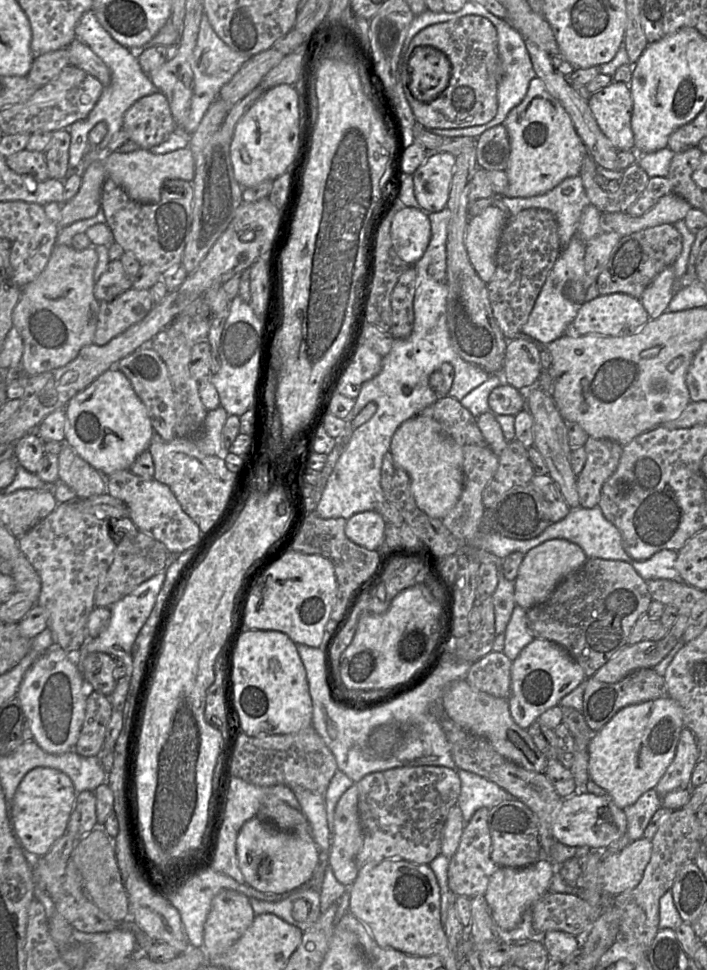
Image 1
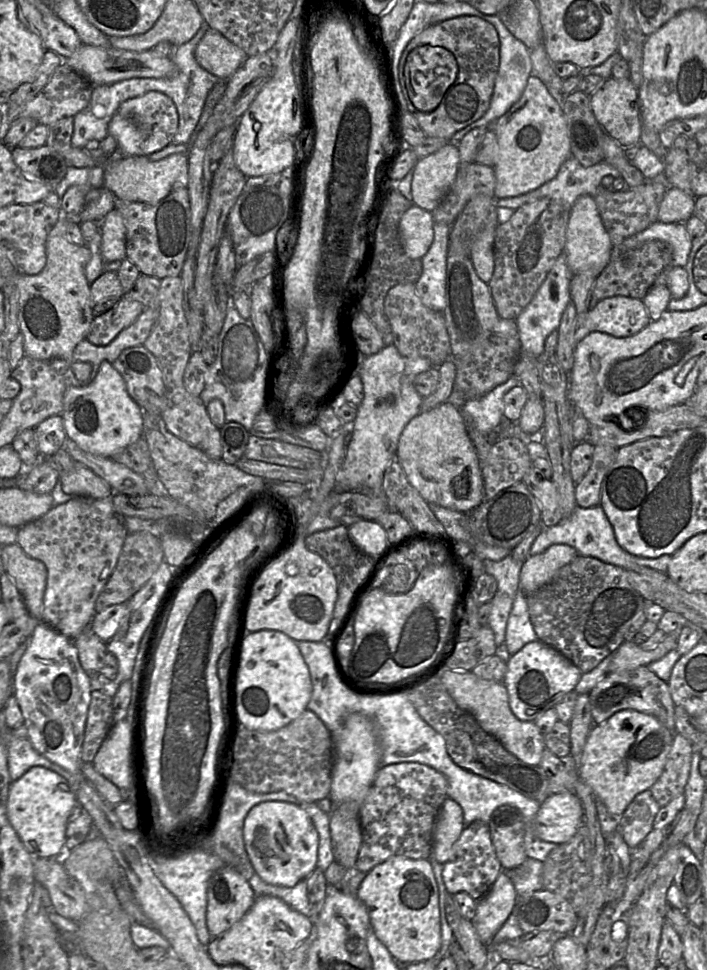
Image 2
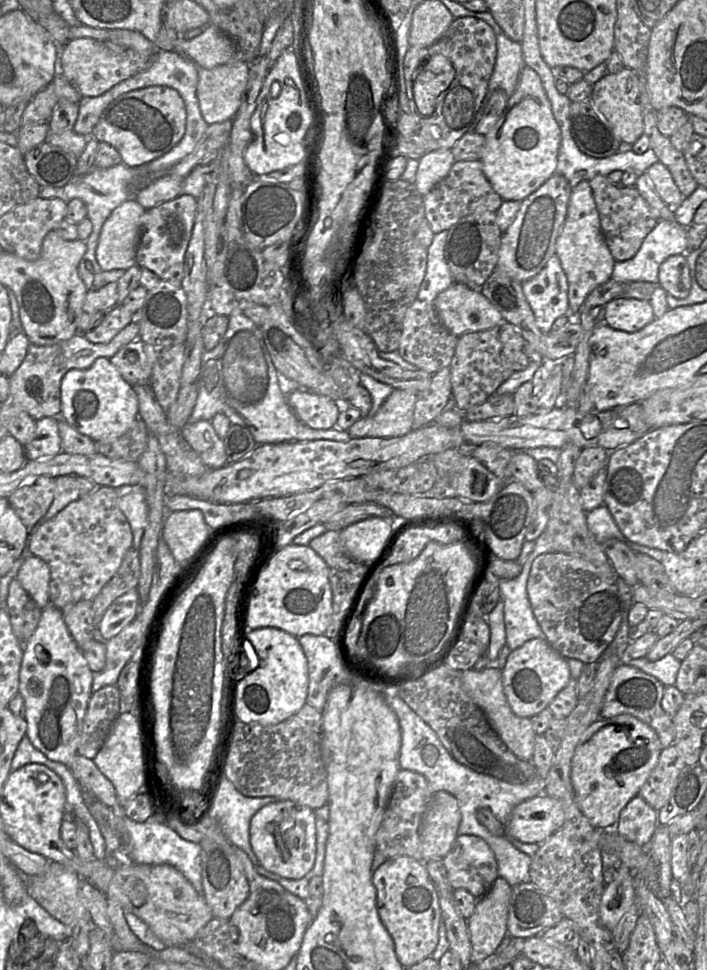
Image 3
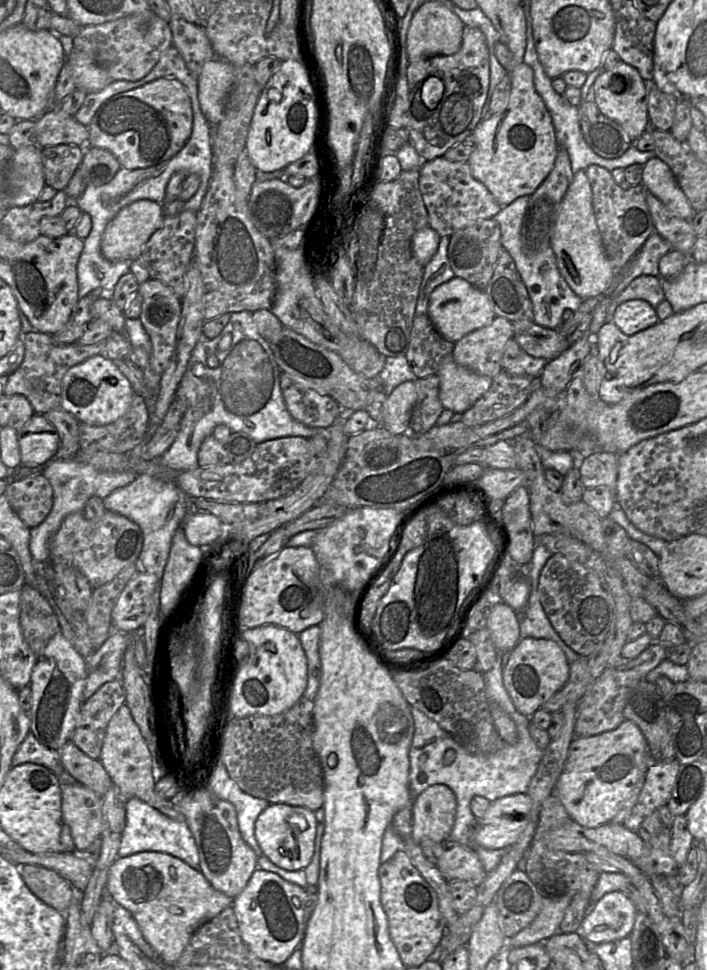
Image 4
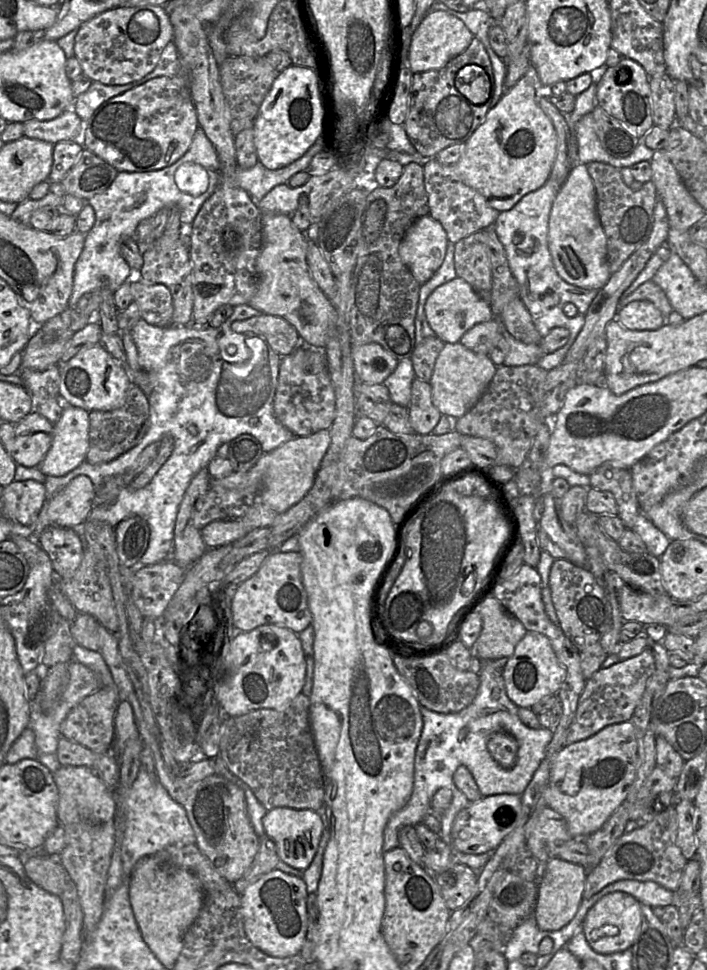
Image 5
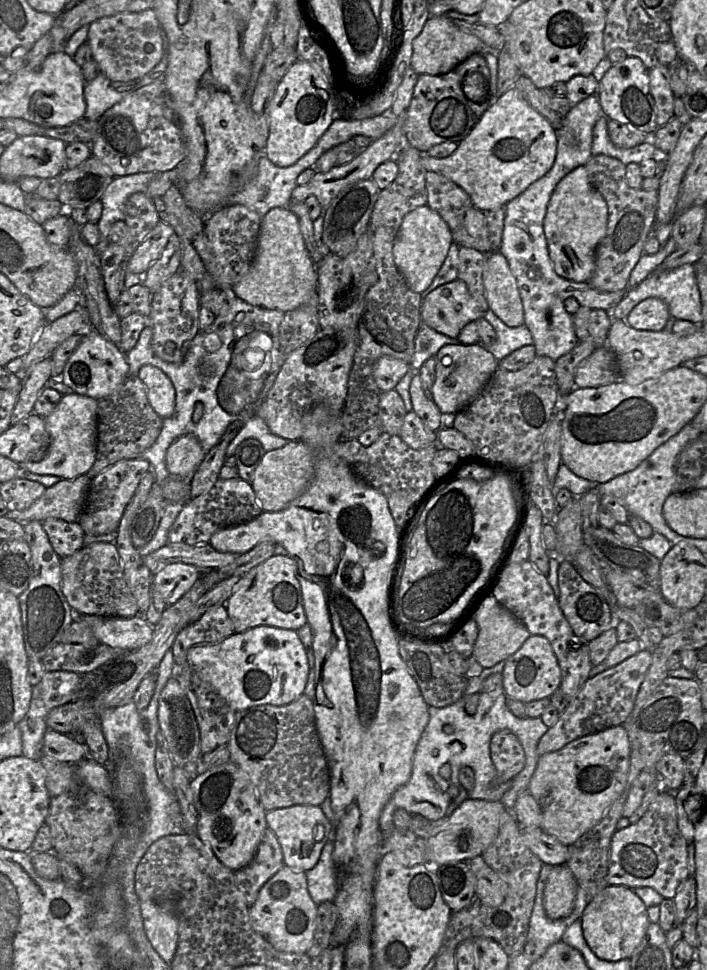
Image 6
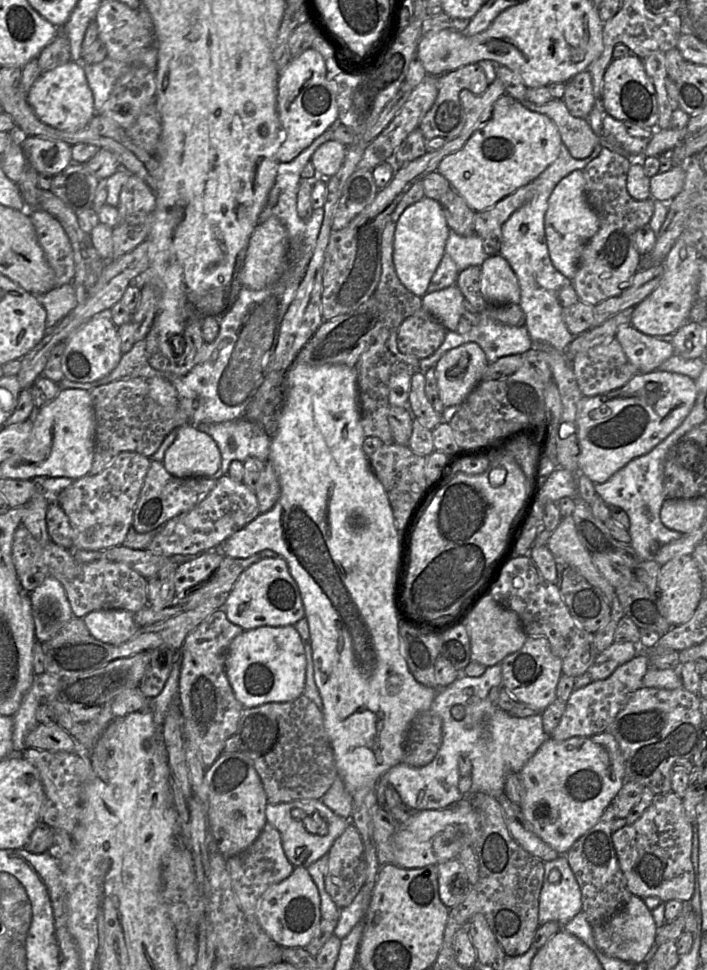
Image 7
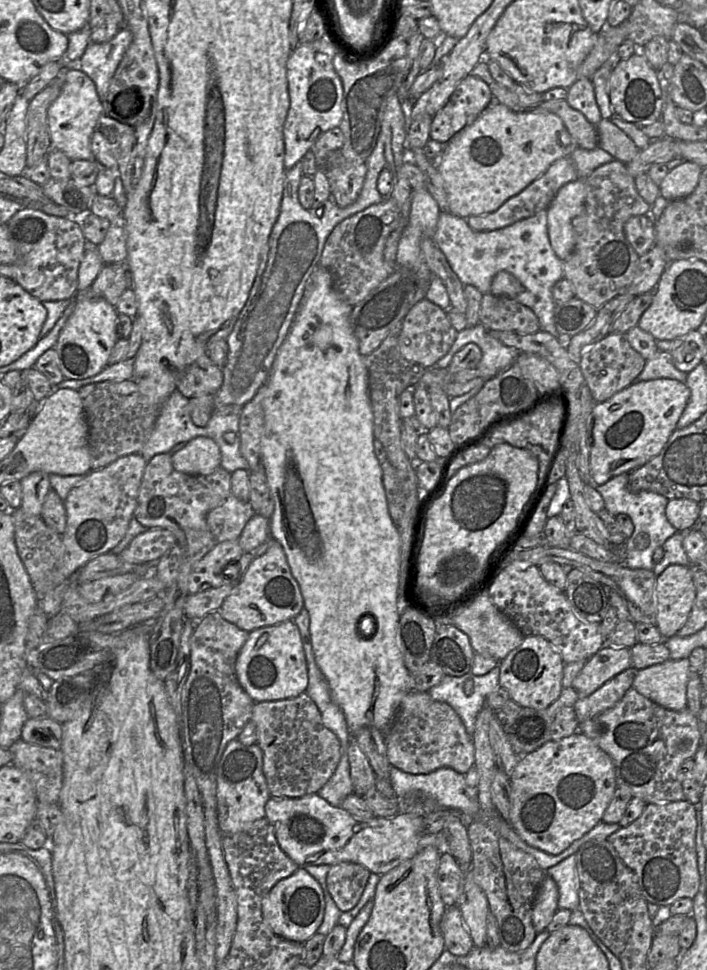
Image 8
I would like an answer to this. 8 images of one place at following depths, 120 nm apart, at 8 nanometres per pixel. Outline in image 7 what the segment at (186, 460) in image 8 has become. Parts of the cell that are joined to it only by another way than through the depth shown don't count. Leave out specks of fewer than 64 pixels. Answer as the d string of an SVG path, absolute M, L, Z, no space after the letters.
M188 423L178 428L178 436L166 451L163 463L178 478L217 477L221 453L210 435Z

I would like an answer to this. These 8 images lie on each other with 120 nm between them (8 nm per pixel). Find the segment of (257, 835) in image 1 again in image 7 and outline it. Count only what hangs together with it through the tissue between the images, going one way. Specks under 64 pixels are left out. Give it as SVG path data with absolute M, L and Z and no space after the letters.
M317 799L296 800L278 804L267 803L266 819L280 833L282 847L290 863L294 867L305 868L328 854L334 841L351 823L335 814L321 800Z

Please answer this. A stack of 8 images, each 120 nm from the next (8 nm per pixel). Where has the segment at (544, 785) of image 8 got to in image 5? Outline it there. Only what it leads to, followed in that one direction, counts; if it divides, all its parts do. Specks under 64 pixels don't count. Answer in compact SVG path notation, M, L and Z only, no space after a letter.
M631 721L608 725L586 739L564 746L551 766L549 782L543 793L546 806L564 818L573 839L585 839L600 829L626 798L636 777L637 762L638 743Z

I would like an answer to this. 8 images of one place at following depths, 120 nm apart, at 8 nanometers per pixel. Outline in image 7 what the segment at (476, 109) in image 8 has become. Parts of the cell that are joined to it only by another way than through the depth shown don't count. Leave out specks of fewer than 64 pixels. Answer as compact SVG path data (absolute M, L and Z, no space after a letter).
M478 63L469 64L438 76L438 93L435 102L418 125L425 140L429 141L435 137L451 140L458 136L464 126L464 111L459 99L460 92L468 90L474 95L481 95L488 86L486 75Z

